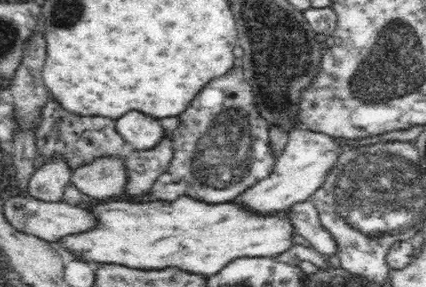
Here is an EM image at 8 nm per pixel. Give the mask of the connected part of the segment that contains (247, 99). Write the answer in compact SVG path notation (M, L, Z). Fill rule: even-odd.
M232 66L228 73L216 77L216 81L206 85L178 119L180 126L172 135L172 148L175 153L168 170L160 175L150 189L152 201L172 202L178 197L190 197L212 205L234 202L241 194L272 174L277 157L271 150L269 124L256 107L255 94L242 66Z

